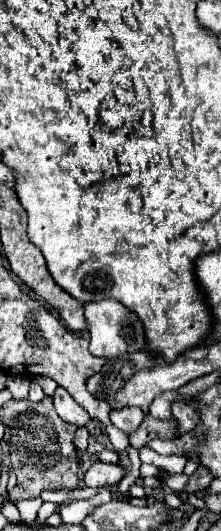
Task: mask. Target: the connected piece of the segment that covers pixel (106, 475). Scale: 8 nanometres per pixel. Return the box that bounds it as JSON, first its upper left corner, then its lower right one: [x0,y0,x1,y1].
[83,462,125,488]

